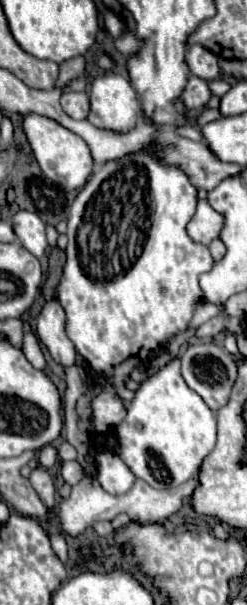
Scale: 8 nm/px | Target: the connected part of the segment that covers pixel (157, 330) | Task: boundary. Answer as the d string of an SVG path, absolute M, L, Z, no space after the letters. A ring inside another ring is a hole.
M149 146L139 150L139 152L131 152L119 160L109 160L105 164L101 164L93 174L91 178L87 180L85 188L79 190L79 194L75 196L75 202L69 210L69 220L67 220L67 238L69 238L69 244L65 248L65 254L67 254L67 260L63 264L63 274L61 274L61 280L59 280L59 286L57 286L57 298L65 310L65 322L67 322L67 336L69 340L75 344L77 348L77 354L83 356L83 360L89 364L91 372L95 378L99 378L101 374L109 374L109 384L101 388L99 394L93 396L91 400L91 444L93 444L93 450L95 450L95 458L93 458L93 464L95 464L95 470L97 470L97 480L101 484L101 488L113 496L121 496L121 494L127 494L131 490L131 484L135 484L135 474L131 472L131 468L127 468L127 464L123 464L123 460L119 460L119 456L115 454L113 450L113 442L111 442L111 432L119 426L119 420L123 420L123 416L127 416L127 406L125 406L125 400L117 394L117 388L125 386L127 380L129 380L129 374L131 370L139 368L139 366L147 366L149 364L149 358L155 350L163 348L169 344L169 340L173 336L179 336L183 334L187 328L189 328L189 322L197 310L197 306L203 302L203 290L199 286L199 276L203 272L209 272L215 264L209 248L205 244L199 244L195 240L191 240L191 236L187 236L187 224L191 222L191 216L195 216L195 208L197 208L197 188L191 184L189 176L183 172L183 168L175 166L175 164L163 164L163 160L159 158L157 152L153 152Z

